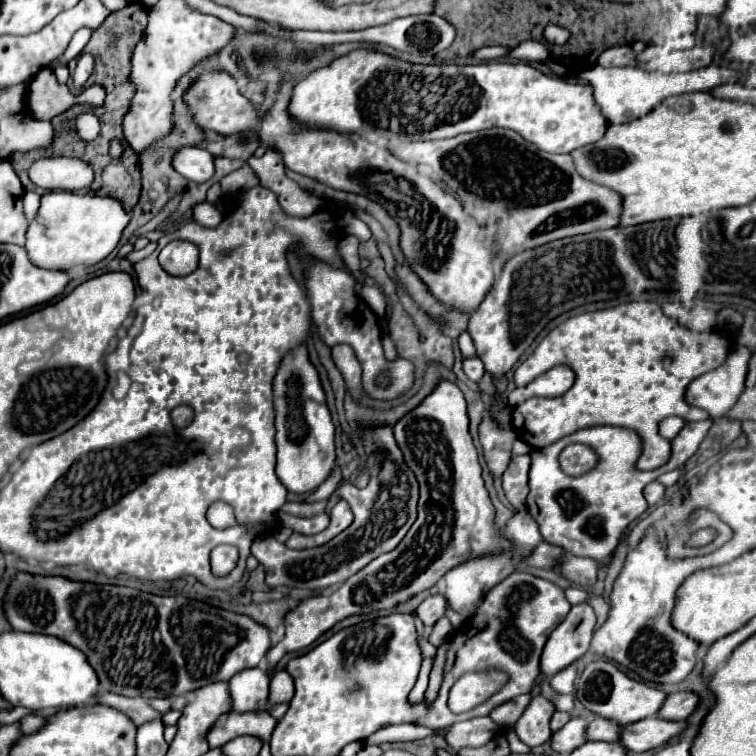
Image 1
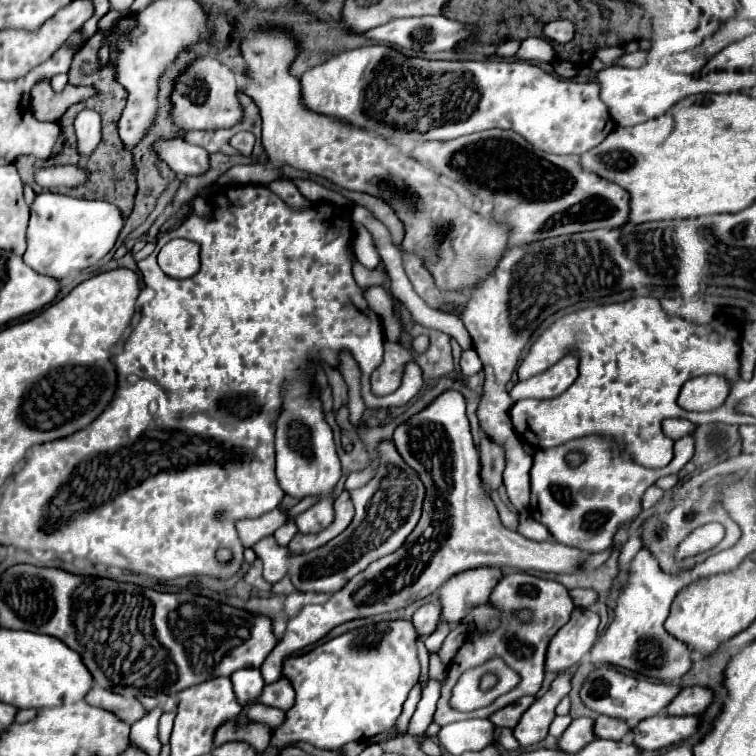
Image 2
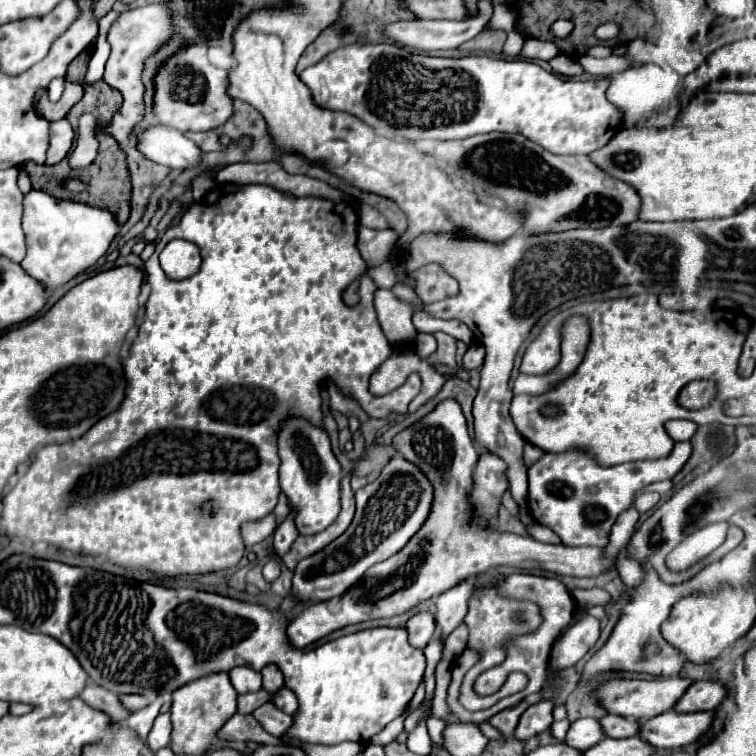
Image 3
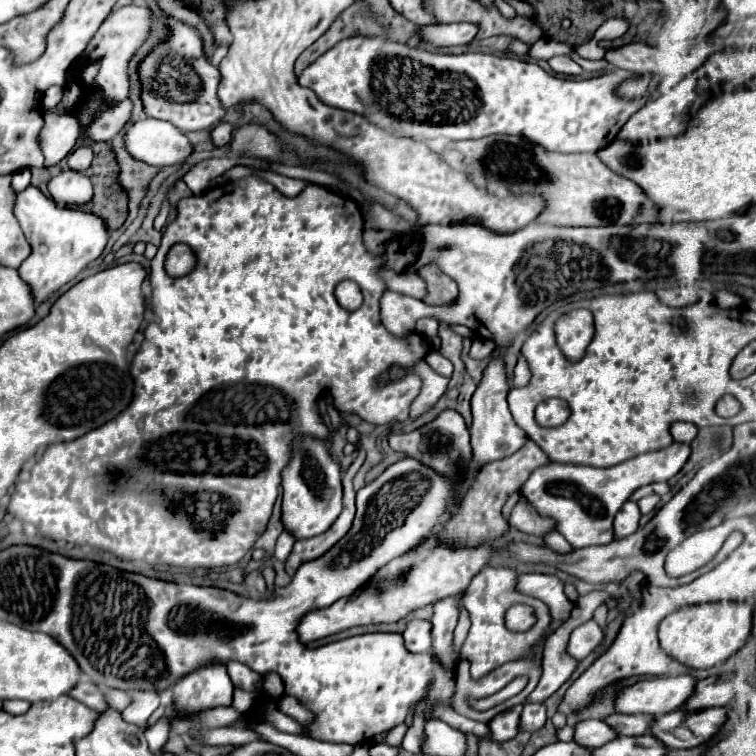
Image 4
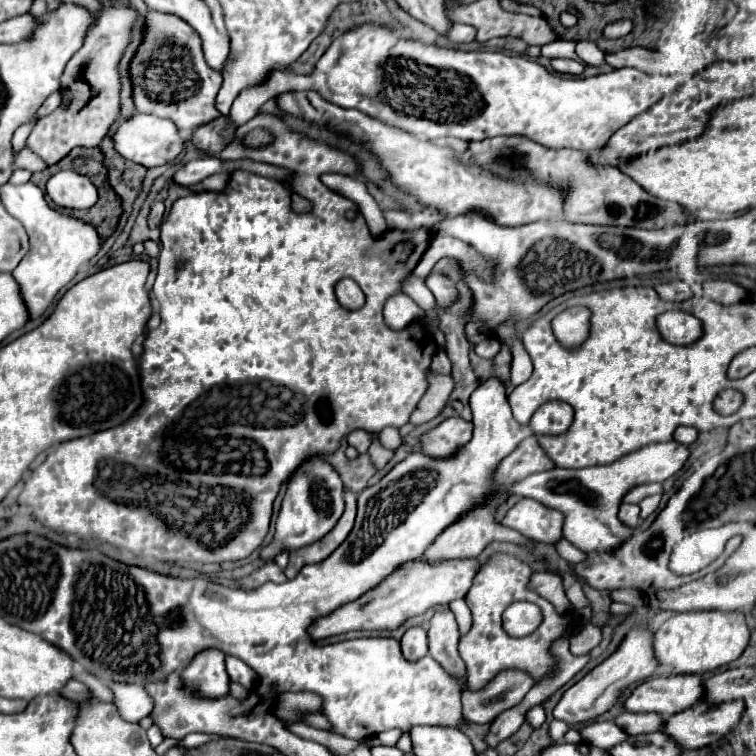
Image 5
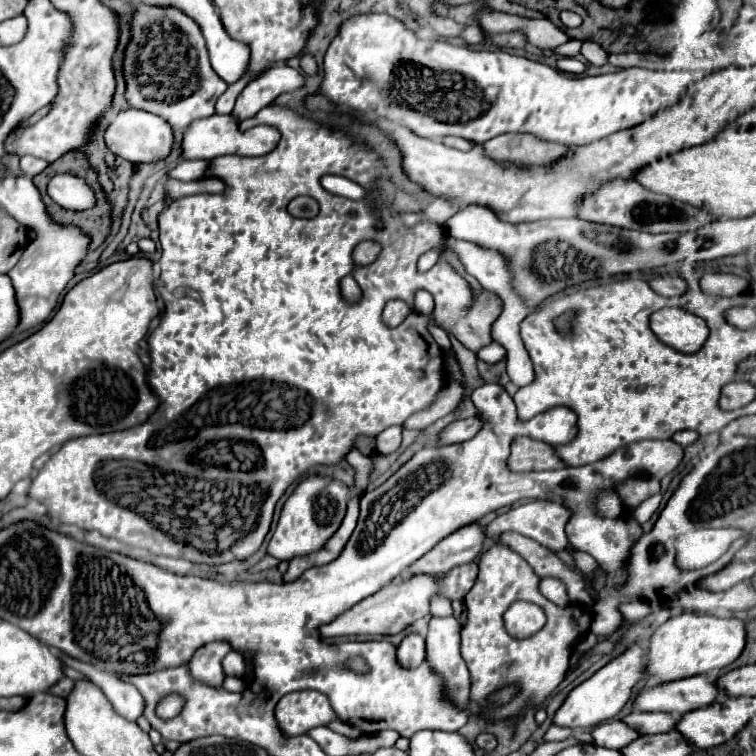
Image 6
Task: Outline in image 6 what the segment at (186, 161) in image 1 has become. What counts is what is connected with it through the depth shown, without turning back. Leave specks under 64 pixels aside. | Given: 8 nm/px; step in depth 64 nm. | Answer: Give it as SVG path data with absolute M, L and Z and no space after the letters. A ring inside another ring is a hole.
M128 106L122 112L118 112L116 118L106 126L104 142L106 142L110 152L130 160L132 164L156 162L156 160L160 160L160 158L170 154L170 148L172 148L172 128L160 116Z

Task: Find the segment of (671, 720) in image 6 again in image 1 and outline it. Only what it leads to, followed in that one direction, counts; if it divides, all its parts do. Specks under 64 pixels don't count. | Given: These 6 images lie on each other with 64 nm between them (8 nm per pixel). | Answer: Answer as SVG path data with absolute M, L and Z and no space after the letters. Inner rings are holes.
M596 716L586 730L588 740L606 740L606 742L616 742L618 732L622 732L620 724L614 724L614 722L600 718L600 716Z

